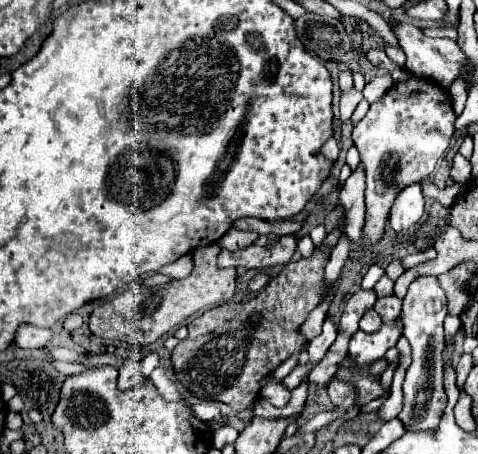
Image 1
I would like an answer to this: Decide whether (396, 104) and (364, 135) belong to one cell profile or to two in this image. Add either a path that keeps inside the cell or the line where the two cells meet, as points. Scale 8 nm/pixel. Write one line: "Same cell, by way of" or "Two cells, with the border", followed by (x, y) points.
Same cell, by way of (365, 135)

